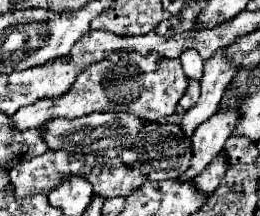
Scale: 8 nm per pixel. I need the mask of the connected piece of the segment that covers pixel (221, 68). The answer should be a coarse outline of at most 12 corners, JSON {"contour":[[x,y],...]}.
{"contour":[[223,50],[205,62],[201,98],[185,112],[181,132],[195,126],[217,112],[235,66]]}

